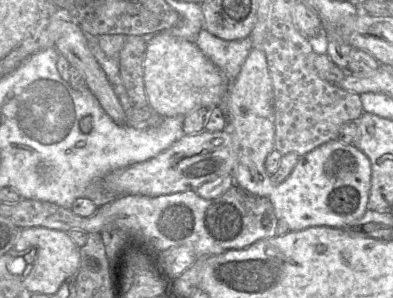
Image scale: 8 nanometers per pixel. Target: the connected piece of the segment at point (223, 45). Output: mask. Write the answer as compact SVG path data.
M206 29L199 32L196 45L226 75L230 84L240 73L243 63L253 48L250 36L239 40L223 40Z

